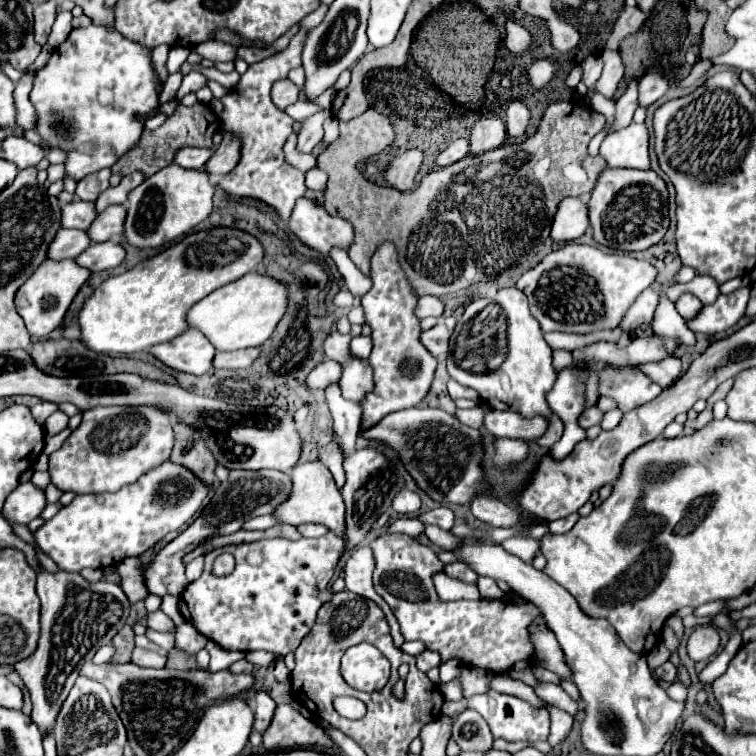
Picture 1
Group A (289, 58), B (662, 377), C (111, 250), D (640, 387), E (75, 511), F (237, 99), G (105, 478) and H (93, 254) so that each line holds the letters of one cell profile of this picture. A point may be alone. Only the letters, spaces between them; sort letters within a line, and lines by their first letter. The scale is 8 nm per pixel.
A F
B
C H
D
E
G

